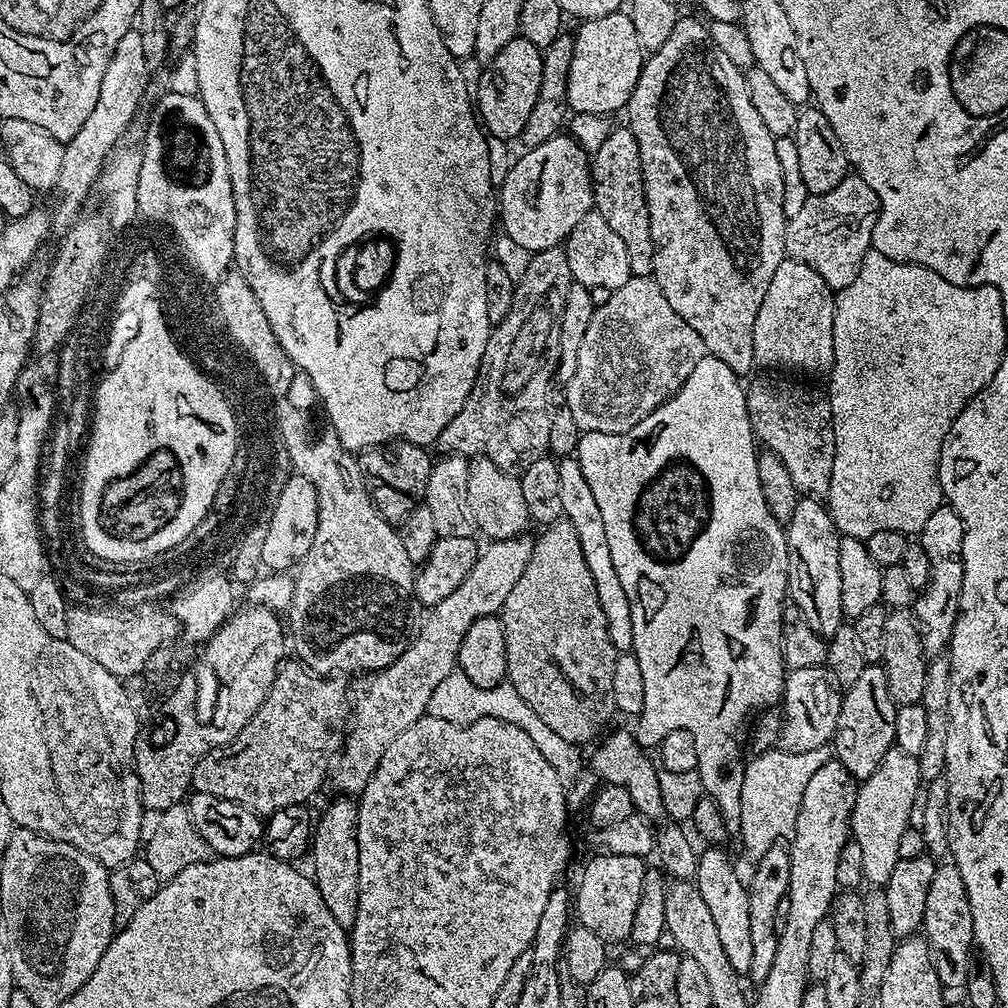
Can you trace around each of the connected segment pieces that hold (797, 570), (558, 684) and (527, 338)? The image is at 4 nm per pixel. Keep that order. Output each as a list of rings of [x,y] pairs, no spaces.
[[[801,498],[794,506],[794,518],[786,522],[788,537],[788,596],[795,611],[820,637],[835,634],[845,623],[842,610],[842,574],[838,570],[840,533],[819,499]]]
[[[561,518],[541,532],[522,578],[498,613],[506,634],[506,680],[554,734],[584,746],[599,733],[594,720],[582,720],[582,654],[592,652],[594,616],[602,614],[602,606],[571,522]]]
[[[563,247],[531,253],[526,272],[515,283],[510,314],[506,314],[503,322],[495,325],[488,333],[486,350],[480,354],[480,369],[476,371],[470,394],[465,398],[464,405],[456,409],[446,430],[442,430],[434,442],[435,447],[441,448],[441,453],[483,458],[494,462],[494,466],[503,472],[519,474],[527,470],[530,462],[549,451],[552,416],[548,413],[548,387],[552,384],[552,375],[558,372],[562,310],[566,310],[566,294],[573,282]]]

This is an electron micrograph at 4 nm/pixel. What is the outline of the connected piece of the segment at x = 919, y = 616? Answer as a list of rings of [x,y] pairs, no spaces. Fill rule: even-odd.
[[[941,506],[930,514],[926,526],[918,534],[926,558],[930,558],[930,578],[928,585],[917,595],[914,605],[916,623],[920,629],[920,644],[924,647],[925,657],[941,655],[952,643],[954,622],[960,613],[960,595],[962,594],[962,538],[964,523],[954,509]]]

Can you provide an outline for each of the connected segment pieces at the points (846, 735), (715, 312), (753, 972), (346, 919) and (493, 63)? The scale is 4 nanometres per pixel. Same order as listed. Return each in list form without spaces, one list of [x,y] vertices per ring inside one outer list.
[[[876,662],[865,663],[862,675],[850,687],[843,689],[842,695],[834,737],[834,756],[842,762],[842,766],[846,766],[853,778],[863,782],[874,774],[874,770],[878,770],[882,758],[886,758],[895,745],[894,718],[898,705],[890,698],[883,667]]]
[[[686,15],[680,18],[674,26],[662,47],[651,53],[644,61],[644,68],[640,71],[638,82],[628,99],[626,109],[626,127],[634,134],[638,142],[638,154],[642,162],[642,178],[644,179],[644,193],[650,214],[650,238],[654,242],[654,266],[652,276],[656,285],[666,294],[666,302],[686,318],[686,322],[702,338],[707,355],[717,356],[734,374],[741,378],[751,368],[757,367],[754,354],[754,320],[758,318],[758,310],[762,310],[762,298],[766,298],[766,290],[770,290],[770,278],[774,278],[774,270],[786,259],[784,239],[786,238],[786,221],[782,210],[782,170],[778,166],[778,150],[776,137],[766,130],[766,125],[754,110],[754,102],[750,102],[750,90],[744,81],[744,72],[718,46],[714,46],[714,38],[710,38],[708,25],[703,19],[695,20]]]
[[[783,843],[773,845],[762,858],[755,861],[756,873],[752,881],[747,881],[748,901],[750,902],[750,939],[754,945],[754,955],[750,962],[747,975],[753,980],[753,985],[760,985],[770,974],[770,966],[774,962],[774,954],[778,951],[778,921],[782,916],[782,905],[785,903],[790,886],[790,858],[788,848]]]
[[[351,799],[336,800],[324,813],[319,813],[312,833],[311,875],[318,886],[318,894],[326,902],[334,918],[350,930],[358,914],[358,830],[356,829],[357,805]]]
[[[517,34],[498,50],[498,54],[494,54],[492,60],[487,61],[485,68],[488,69],[479,73],[474,88],[474,108],[489,137],[515,141],[522,134],[522,126],[526,126],[526,118],[530,118],[530,110],[534,110],[534,102],[538,100],[543,57],[542,49]]]

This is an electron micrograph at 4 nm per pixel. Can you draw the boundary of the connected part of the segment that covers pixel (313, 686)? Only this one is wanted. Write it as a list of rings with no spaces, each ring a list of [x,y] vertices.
[[[295,658],[281,663],[272,689],[266,694],[262,706],[258,706],[254,718],[246,722],[244,729],[230,743],[223,748],[210,749],[198,762],[198,766],[194,766],[191,791],[232,800],[261,818],[272,816],[291,804],[307,805],[308,799],[323,786],[328,763],[331,760],[333,763],[342,748],[342,732],[340,736],[339,728],[344,720],[344,712],[340,709],[340,700],[335,690],[320,678]]]

